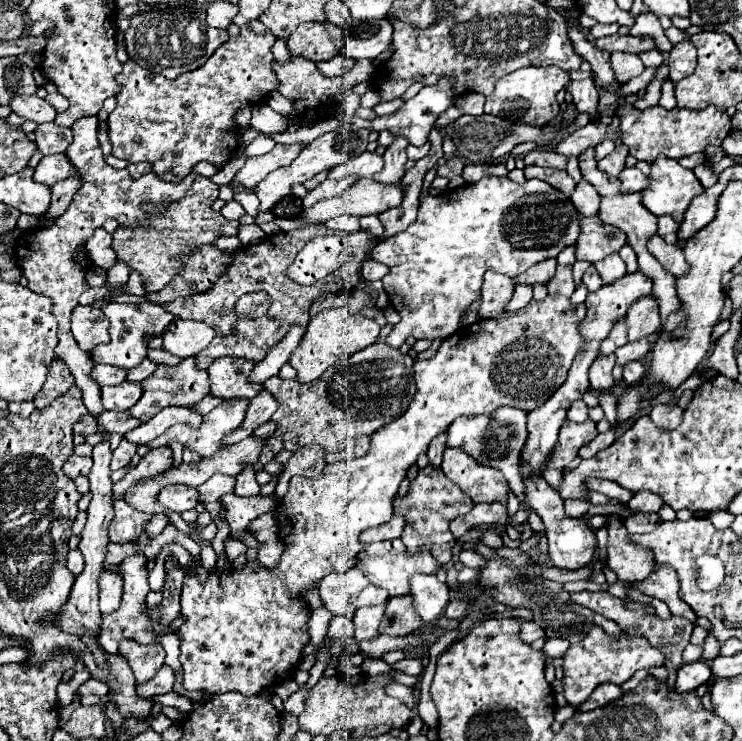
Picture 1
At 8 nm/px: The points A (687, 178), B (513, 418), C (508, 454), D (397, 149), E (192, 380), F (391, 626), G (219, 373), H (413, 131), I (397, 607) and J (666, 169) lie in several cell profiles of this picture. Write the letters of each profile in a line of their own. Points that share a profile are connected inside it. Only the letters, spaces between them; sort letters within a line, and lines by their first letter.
A J
B C
D
E
F I
G
H

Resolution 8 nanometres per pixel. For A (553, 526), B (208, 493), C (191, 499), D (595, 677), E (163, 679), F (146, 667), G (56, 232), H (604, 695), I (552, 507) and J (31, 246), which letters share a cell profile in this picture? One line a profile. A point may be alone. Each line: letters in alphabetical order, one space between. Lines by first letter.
A I
B
C
D
E
F
G J
H

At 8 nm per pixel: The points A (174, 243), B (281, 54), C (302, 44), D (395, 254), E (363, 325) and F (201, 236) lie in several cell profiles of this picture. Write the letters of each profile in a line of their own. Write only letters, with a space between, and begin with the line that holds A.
A F
B
C
D
E

